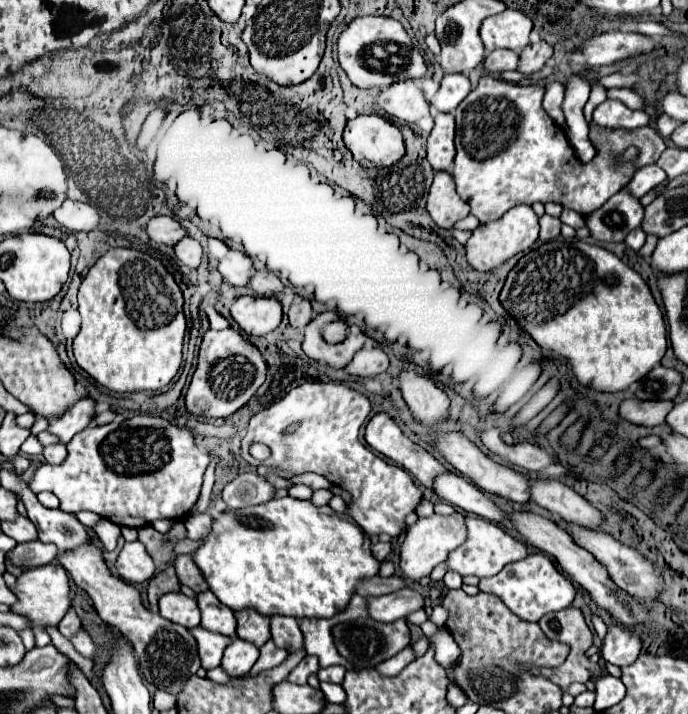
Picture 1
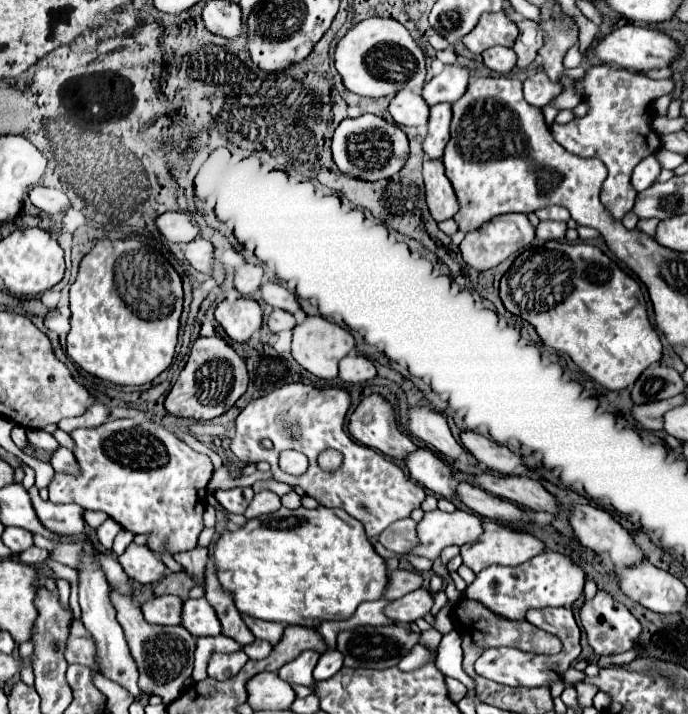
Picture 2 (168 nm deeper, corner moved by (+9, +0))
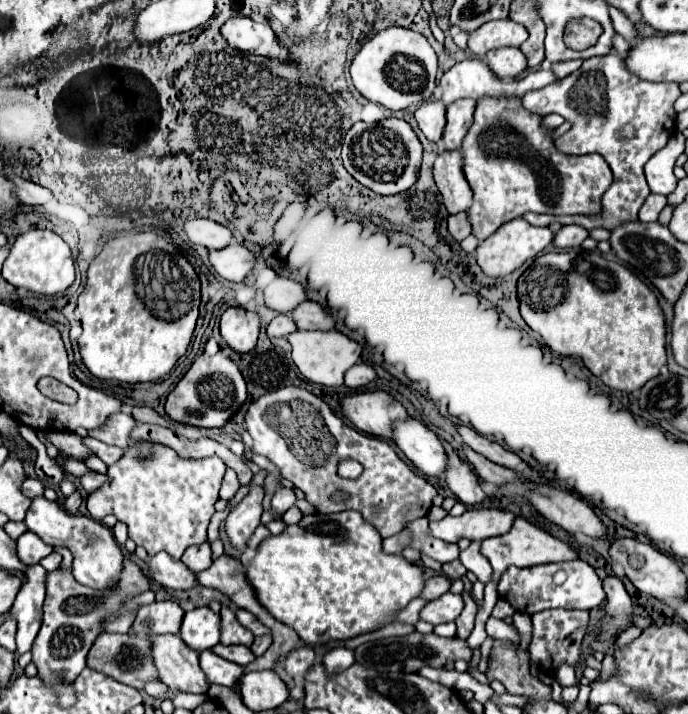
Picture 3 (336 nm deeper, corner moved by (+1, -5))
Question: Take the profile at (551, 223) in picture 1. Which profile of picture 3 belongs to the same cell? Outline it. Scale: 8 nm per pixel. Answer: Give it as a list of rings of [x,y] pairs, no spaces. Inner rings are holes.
[[[562,226],[554,234],[552,244],[556,248],[578,248],[584,238],[588,238],[588,230],[584,230],[582,226]]]

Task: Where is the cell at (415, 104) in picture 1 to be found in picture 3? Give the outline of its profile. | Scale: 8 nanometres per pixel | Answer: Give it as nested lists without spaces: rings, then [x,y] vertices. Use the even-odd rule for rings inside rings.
[[[428,100],[428,104],[422,104],[414,112],[414,118],[416,118],[420,130],[432,142],[438,142],[442,138],[442,128],[446,124],[444,112],[446,112],[446,106],[442,102],[438,102],[438,100]]]

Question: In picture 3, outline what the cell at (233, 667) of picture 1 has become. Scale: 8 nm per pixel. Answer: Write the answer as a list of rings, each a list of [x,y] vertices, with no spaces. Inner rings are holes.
[[[212,650],[200,652],[200,666],[208,678],[210,684],[220,684],[220,686],[234,686],[234,680],[240,680],[244,674],[244,668],[240,664],[228,662],[220,656],[216,656]]]

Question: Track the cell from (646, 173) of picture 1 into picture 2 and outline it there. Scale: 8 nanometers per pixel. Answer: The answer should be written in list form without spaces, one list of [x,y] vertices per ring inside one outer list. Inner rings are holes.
[[[652,153],[648,157],[644,157],[632,173],[632,185],[636,191],[644,191],[646,187],[652,187],[660,175],[660,161],[658,161],[658,153]]]

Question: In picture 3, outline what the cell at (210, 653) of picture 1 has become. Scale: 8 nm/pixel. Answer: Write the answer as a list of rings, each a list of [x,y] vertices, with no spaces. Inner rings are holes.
[[[216,644],[212,648],[212,652],[218,654],[218,656],[222,656],[222,658],[226,658],[226,660],[232,660],[232,662],[236,662],[240,666],[246,666],[246,664],[250,664],[256,658],[250,652],[248,646],[224,646],[224,644]]]

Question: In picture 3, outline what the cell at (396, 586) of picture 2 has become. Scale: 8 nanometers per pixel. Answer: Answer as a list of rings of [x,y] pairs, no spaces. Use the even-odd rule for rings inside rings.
[[[432,576],[432,578],[428,578],[428,580],[424,582],[424,588],[422,588],[420,598],[424,598],[424,600],[434,600],[434,598],[446,594],[448,588],[450,588],[450,580],[448,580],[446,576]]]

